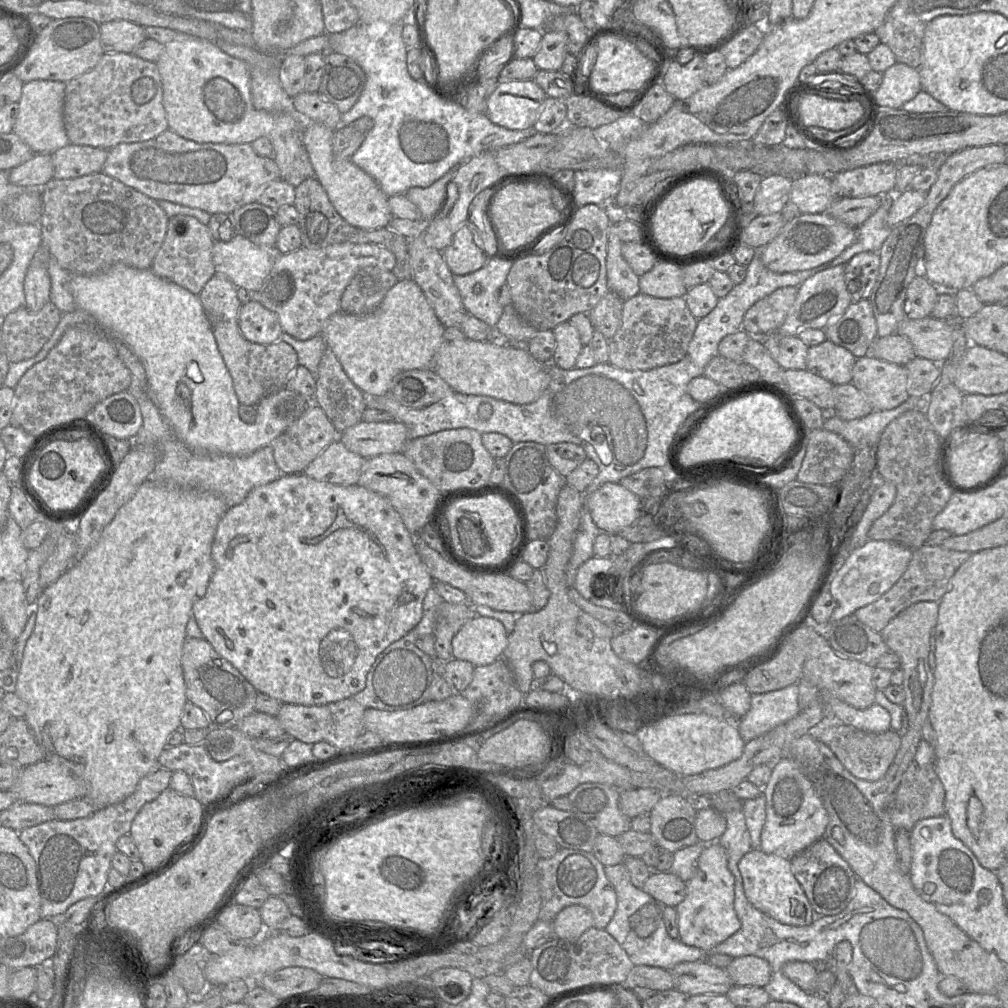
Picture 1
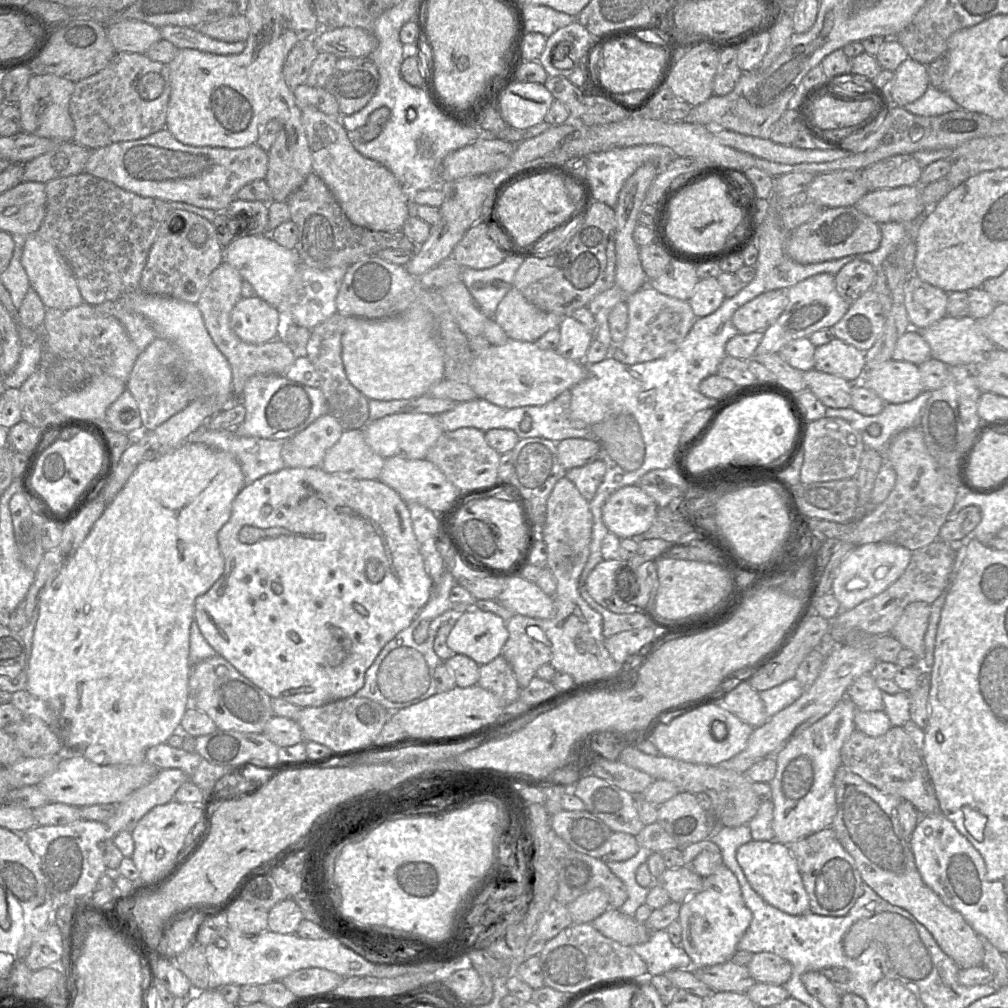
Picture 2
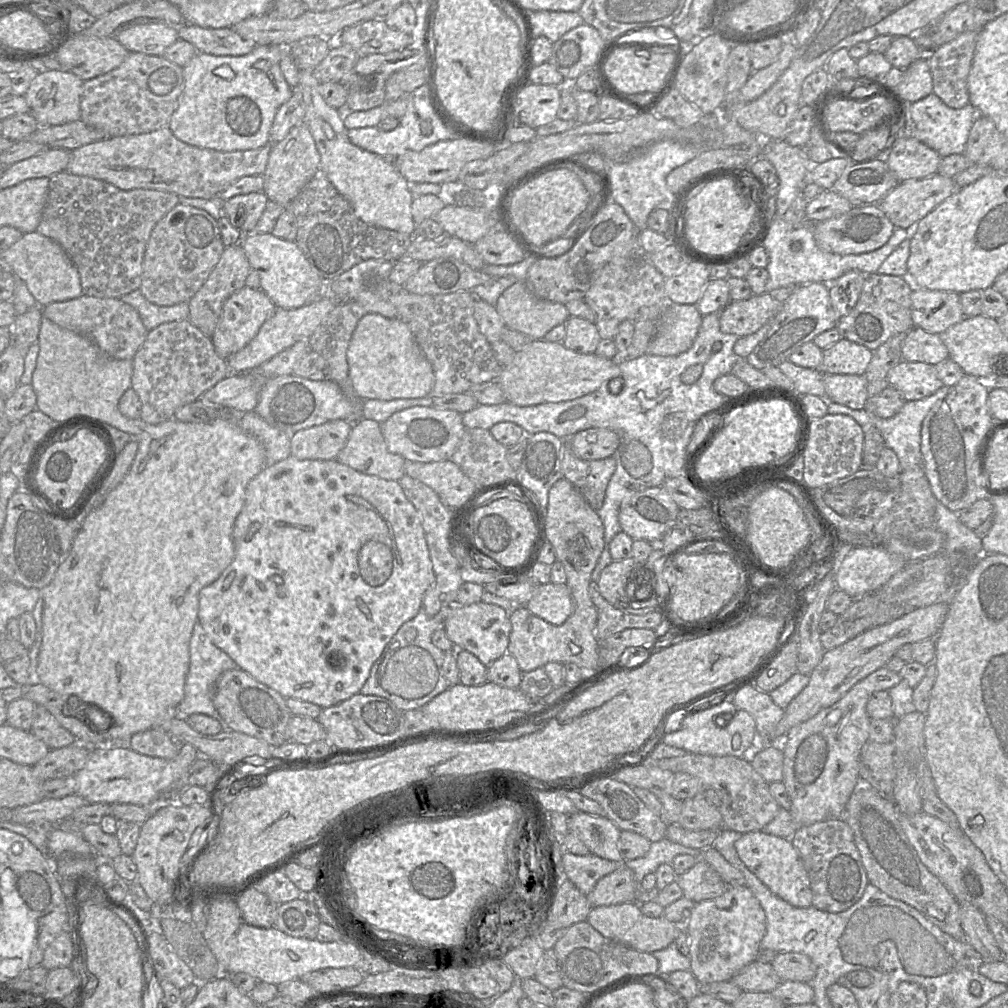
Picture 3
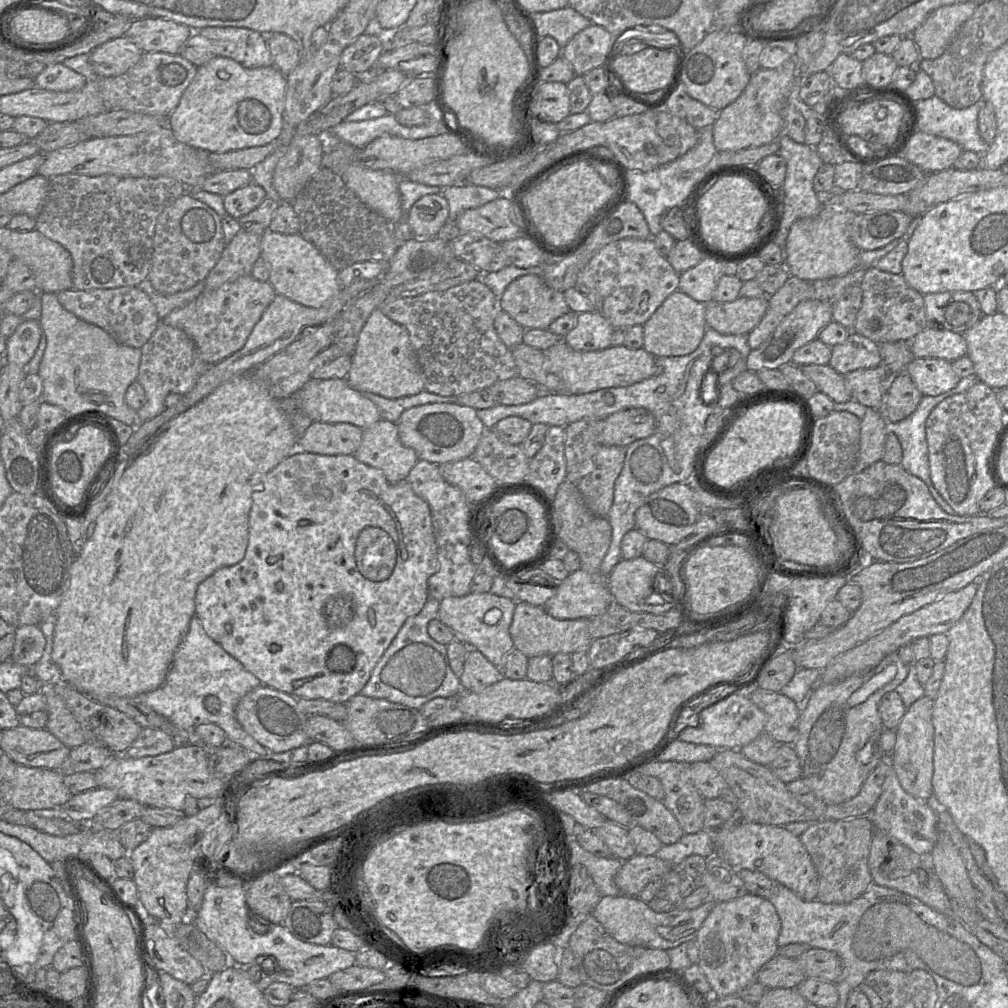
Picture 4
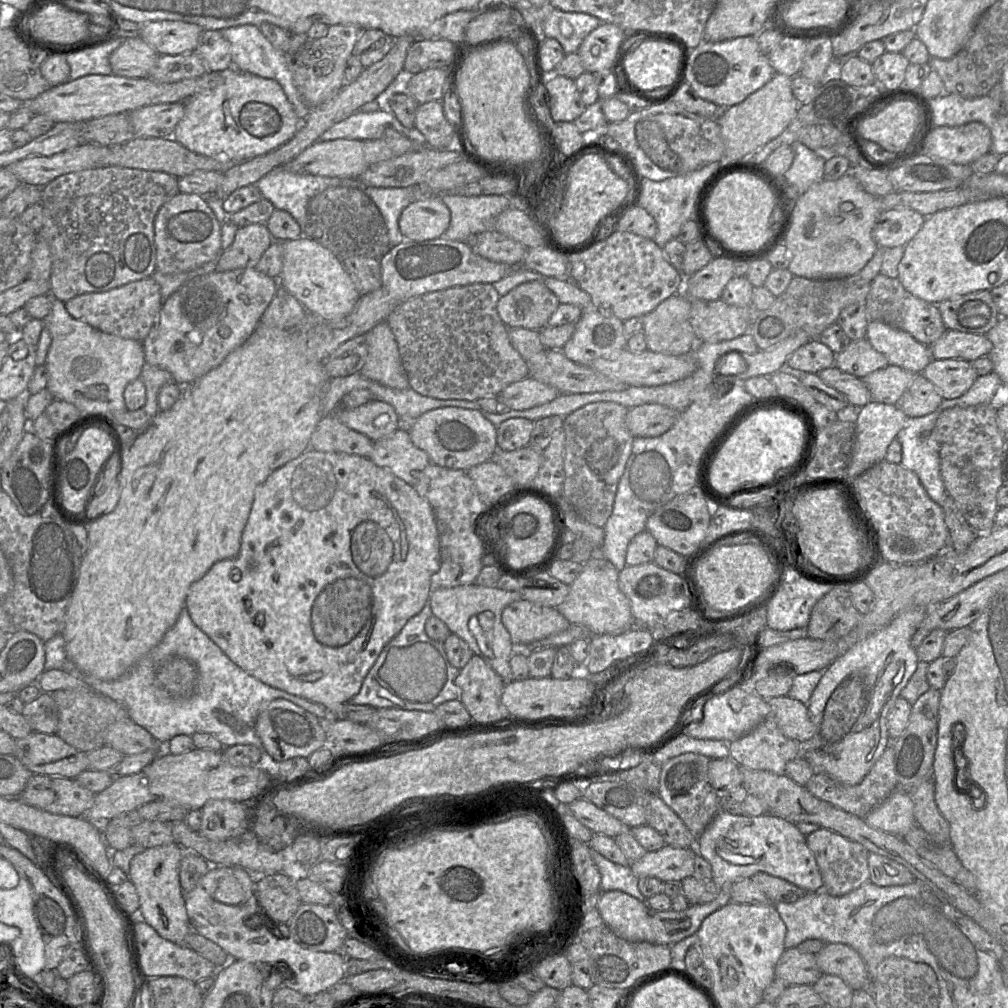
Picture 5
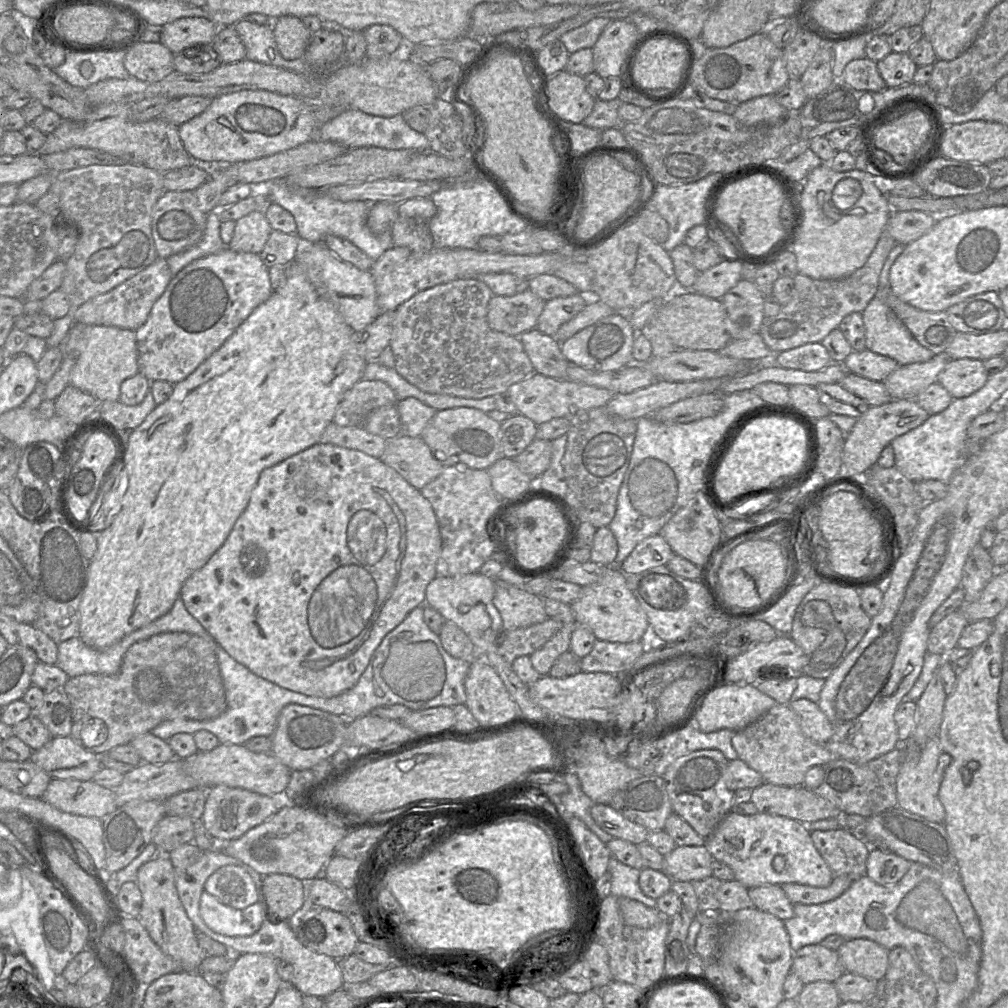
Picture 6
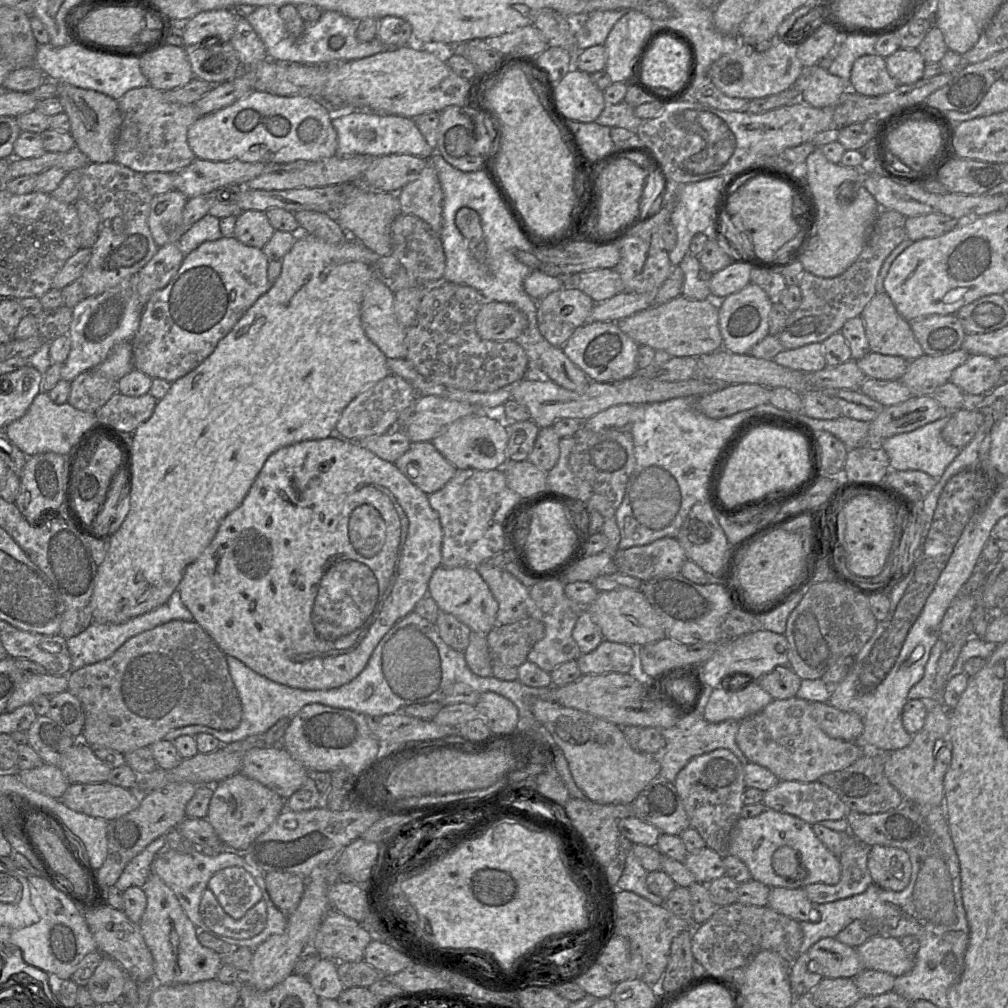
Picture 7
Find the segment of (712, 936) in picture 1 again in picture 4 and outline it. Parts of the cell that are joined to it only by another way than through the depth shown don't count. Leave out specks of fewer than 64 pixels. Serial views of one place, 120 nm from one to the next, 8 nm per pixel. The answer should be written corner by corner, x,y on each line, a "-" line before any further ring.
747,893
736,899
716,903
695,938
699,950
697,964
711,986
710,994
714,997
735,995
754,982
760,968
777,955
780,930
781,921
778,913
774,905
765,897

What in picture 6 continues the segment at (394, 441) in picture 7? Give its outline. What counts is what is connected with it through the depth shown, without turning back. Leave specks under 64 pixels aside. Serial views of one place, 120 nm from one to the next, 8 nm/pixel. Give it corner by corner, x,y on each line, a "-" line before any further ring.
332,421
324,429
319,443
359,450
375,458
381,458
387,440
368,432
363,426
340,426

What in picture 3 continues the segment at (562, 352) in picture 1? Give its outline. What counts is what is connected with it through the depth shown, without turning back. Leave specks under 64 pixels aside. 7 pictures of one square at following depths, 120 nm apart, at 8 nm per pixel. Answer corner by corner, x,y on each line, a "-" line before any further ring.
570,316
564,324
566,336
563,345
567,349
580,354
595,354
601,337
594,323

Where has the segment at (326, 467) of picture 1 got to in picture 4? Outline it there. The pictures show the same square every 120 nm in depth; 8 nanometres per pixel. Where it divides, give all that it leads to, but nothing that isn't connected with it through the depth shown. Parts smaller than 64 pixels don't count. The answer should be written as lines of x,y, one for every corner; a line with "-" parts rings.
382,419
363,430
361,443
353,455
358,461
380,469
390,483
406,479
410,470
419,460
412,448
401,443
397,424

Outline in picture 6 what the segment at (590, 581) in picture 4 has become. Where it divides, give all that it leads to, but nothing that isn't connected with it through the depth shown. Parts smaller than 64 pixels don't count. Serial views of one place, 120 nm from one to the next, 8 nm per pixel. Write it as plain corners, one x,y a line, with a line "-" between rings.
608,566
599,581
583,586
571,608
577,624
588,627
597,640
629,643
646,639
650,635
648,618
618,567

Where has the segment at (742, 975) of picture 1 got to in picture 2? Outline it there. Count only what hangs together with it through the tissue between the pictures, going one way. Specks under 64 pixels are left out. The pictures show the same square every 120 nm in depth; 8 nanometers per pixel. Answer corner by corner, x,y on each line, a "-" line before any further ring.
770,952
755,953
747,967
757,983
783,985
792,975
791,963

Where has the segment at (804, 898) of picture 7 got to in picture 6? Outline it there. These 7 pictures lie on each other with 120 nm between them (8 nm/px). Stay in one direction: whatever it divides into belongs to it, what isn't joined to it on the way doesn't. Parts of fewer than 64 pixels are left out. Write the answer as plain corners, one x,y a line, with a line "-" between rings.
763,885
748,890
753,907
770,913
782,921
794,915
794,904
788,899
780,885

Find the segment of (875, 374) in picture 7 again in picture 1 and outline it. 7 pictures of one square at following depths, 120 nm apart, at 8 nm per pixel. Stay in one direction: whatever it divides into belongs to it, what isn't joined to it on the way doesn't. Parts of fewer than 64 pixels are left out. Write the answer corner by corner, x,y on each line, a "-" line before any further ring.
825,340
809,347
806,370
818,375
833,385
851,383
852,368
856,357
846,348

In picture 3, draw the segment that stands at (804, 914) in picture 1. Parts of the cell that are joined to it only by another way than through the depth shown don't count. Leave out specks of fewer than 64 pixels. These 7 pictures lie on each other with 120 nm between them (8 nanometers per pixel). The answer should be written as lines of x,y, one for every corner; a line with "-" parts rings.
763,831
744,833
734,844
735,850
745,866
772,893
798,908
812,906
810,880
804,864
788,838
777,837

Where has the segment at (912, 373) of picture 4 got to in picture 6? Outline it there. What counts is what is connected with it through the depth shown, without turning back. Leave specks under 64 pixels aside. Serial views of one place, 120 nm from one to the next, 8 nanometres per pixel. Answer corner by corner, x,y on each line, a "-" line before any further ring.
950,359
937,377
949,394
955,398
969,396
984,386
989,377
983,361
978,359

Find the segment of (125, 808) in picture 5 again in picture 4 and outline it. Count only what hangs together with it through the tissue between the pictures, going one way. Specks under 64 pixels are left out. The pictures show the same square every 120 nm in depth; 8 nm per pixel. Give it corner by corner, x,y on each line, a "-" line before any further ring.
95,788
73,795
65,804
51,810
34,811
48,818
72,821
91,821
102,808
110,805
119,797
107,788

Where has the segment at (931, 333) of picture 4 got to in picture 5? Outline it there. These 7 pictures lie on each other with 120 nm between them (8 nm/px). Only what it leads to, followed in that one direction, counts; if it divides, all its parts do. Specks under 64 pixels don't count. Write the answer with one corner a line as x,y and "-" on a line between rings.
947,329
928,347
933,359
962,359
971,362
987,356
993,345
985,335

